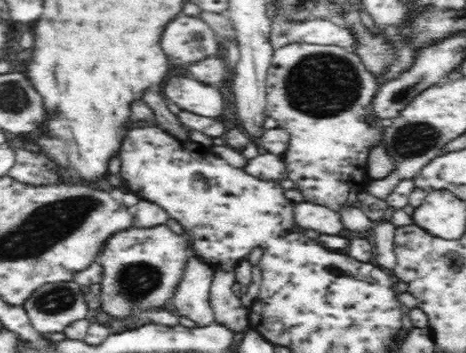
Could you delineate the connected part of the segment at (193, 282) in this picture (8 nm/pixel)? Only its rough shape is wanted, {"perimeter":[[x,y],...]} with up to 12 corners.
{"perimeter":[[189,256],[169,307],[196,326],[215,321],[214,269]]}

